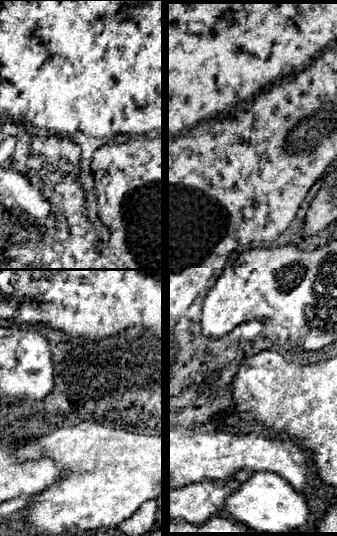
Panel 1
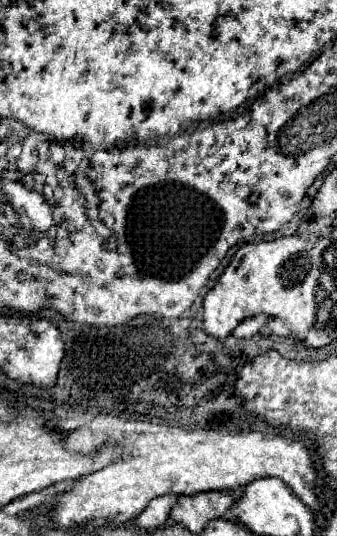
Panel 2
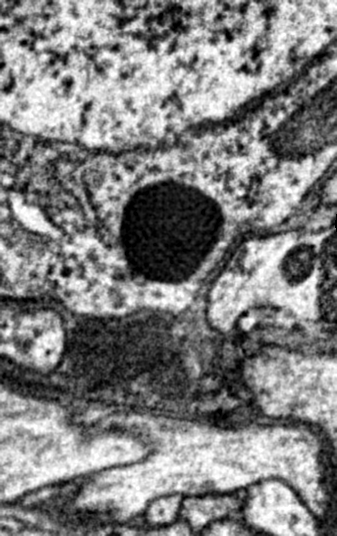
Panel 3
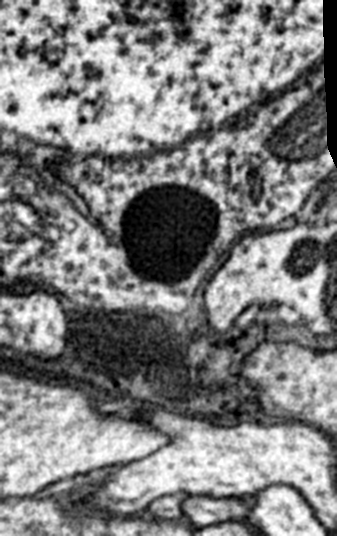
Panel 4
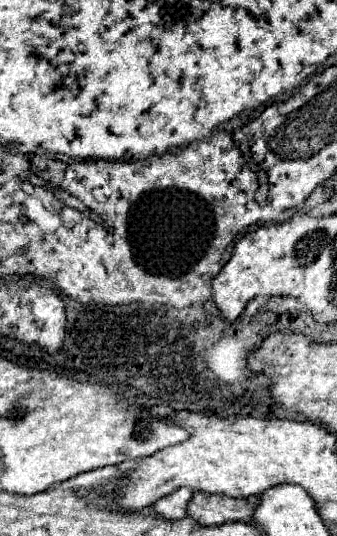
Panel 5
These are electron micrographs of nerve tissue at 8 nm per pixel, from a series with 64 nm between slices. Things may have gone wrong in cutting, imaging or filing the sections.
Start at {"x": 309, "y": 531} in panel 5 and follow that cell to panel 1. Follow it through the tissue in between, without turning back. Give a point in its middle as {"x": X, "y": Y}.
{"x": 267, "y": 503}

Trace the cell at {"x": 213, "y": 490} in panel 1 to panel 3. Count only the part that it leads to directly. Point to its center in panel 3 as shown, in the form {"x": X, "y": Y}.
{"x": 198, "y": 512}

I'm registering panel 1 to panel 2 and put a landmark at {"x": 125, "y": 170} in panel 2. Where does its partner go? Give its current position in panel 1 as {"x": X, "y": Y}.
{"x": 117, "y": 170}

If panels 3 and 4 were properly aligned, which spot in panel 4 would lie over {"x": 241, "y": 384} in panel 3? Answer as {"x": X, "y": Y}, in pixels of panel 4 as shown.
{"x": 237, "y": 388}

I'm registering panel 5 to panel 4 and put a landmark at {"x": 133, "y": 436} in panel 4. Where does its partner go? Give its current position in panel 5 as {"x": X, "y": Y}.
{"x": 133, "y": 437}

